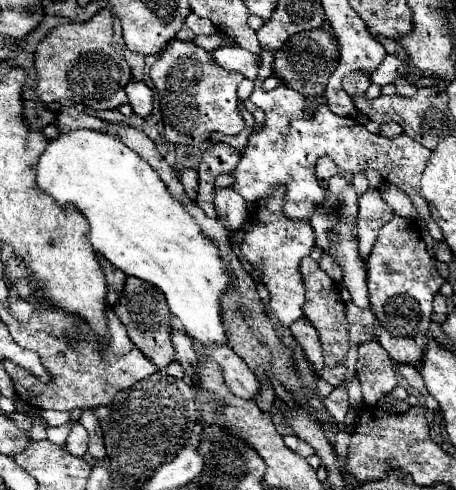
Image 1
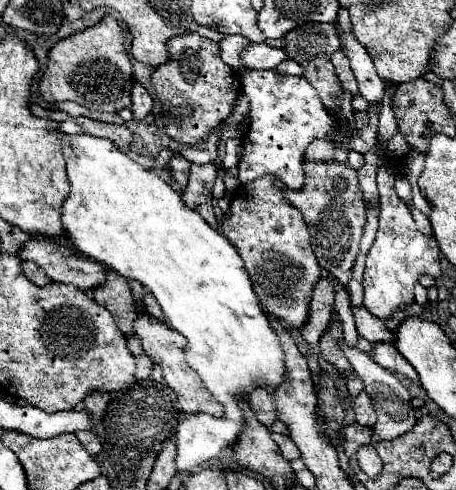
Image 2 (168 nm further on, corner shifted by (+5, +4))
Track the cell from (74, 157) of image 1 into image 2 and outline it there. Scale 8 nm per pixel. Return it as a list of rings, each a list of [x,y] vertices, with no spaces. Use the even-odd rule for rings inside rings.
[[[63,134],[59,146],[67,162],[67,178],[71,184],[71,196],[63,208],[63,228],[69,240],[89,260],[115,270],[127,280],[141,282],[155,296],[165,312],[169,328],[187,338],[185,356],[189,366],[203,378],[215,400],[225,406],[223,418],[195,414],[183,418],[177,426],[175,466],[179,472],[193,474],[193,468],[199,468],[203,462],[215,458],[223,448],[233,444],[243,430],[243,412],[237,406],[237,398],[247,398],[247,394],[257,386],[267,388],[281,384],[283,350],[279,338],[259,308],[251,280],[235,246],[217,230],[213,230],[199,212],[187,208],[179,192],[175,192],[169,182],[165,182],[153,170],[145,170],[107,138],[89,134]]]

